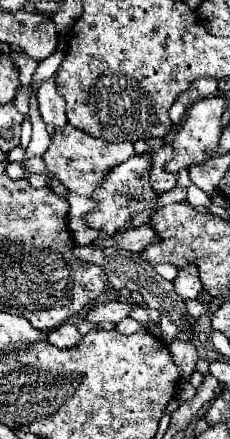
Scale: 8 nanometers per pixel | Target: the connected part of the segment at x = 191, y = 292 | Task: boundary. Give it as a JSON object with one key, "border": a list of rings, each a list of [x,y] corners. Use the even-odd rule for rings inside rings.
{"border":[[[187,266],[183,270],[179,270],[177,278],[173,280],[175,284],[175,292],[183,298],[183,300],[197,300],[201,294],[201,282],[199,282],[199,270],[197,266]]]}

